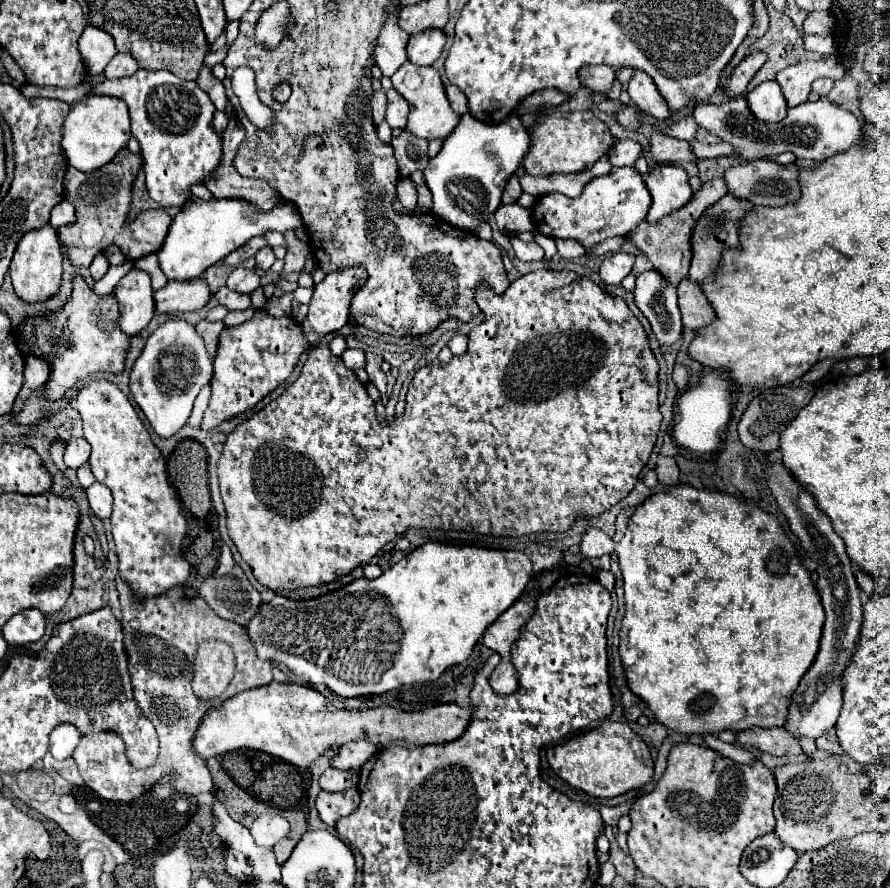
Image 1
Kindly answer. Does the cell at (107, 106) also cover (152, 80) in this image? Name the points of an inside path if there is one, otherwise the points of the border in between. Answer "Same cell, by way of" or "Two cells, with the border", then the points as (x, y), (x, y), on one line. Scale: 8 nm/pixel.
Two cells, with the border (90, 94), (103, 94), (111, 97), (117, 97), (117, 99), (122, 99), (127, 104), (128, 107), (132, 135)

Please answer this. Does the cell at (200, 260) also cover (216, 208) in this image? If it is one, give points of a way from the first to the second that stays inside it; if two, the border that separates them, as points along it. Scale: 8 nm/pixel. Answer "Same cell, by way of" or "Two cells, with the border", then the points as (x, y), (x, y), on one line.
Same cell, by way of (204, 255)

